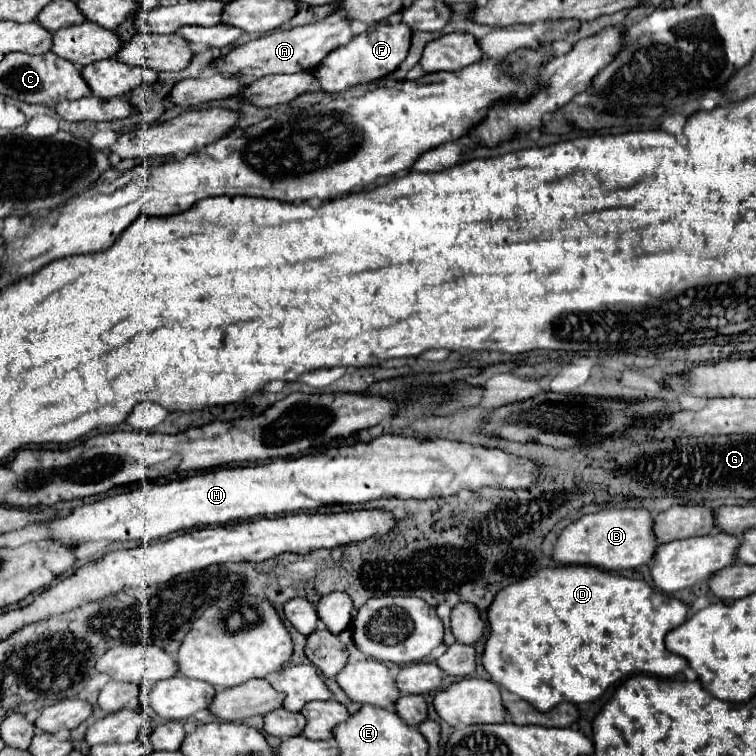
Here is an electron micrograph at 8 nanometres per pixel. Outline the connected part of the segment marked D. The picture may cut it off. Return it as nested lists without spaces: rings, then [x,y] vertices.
[[[567,565],[567,567],[547,567],[547,569],[539,569],[535,575],[513,583],[511,587],[505,587],[503,591],[499,591],[499,595],[493,599],[487,617],[489,617],[489,625],[491,625],[491,633],[487,637],[485,643],[485,653],[483,653],[483,665],[489,671],[491,679],[495,683],[499,683],[501,687],[505,687],[507,691],[519,695],[521,699],[525,699],[527,703],[531,703],[535,709],[539,711],[551,711],[555,705],[569,701],[569,703],[589,703],[595,701],[603,695],[603,691],[607,687],[611,687],[613,683],[627,679],[635,673],[647,673],[647,675],[659,675],[659,677],[673,677],[677,673],[681,673],[687,667],[687,661],[679,655],[673,655],[671,651],[667,651],[665,647],[665,635],[683,625],[687,621],[687,613],[689,613],[689,605],[683,603],[681,599],[675,599],[651,585],[647,585],[645,581],[637,581],[637,579],[627,579],[621,575],[613,575],[607,571],[601,571],[597,567],[585,567],[585,565]]]

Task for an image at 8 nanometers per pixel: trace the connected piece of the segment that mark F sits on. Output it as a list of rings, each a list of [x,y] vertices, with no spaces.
[[[403,21],[377,23],[375,27],[367,29],[365,33],[357,35],[349,45],[331,51],[323,59],[323,63],[319,63],[319,69],[315,69],[315,75],[319,75],[319,79],[321,79],[321,89],[335,93],[335,91],[343,91],[353,85],[375,81],[379,77],[393,73],[409,53],[411,35],[413,35],[411,27],[407,27]]]

